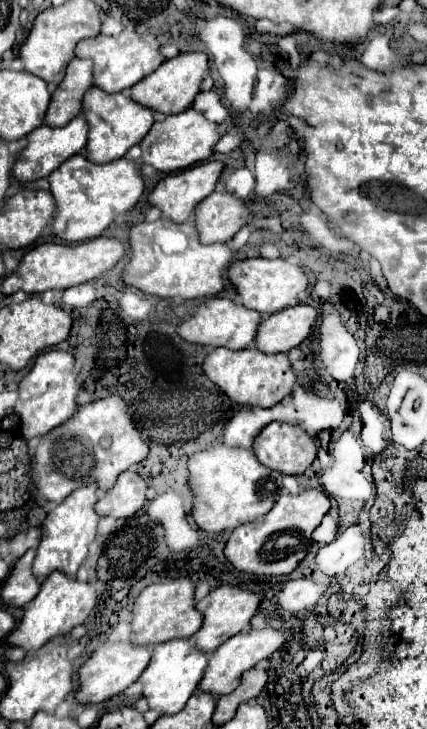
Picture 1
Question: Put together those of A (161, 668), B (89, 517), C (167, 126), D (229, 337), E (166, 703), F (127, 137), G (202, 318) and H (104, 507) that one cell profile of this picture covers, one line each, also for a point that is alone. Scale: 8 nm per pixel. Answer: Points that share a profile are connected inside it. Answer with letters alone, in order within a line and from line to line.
A E
B
C
D G
F
H

